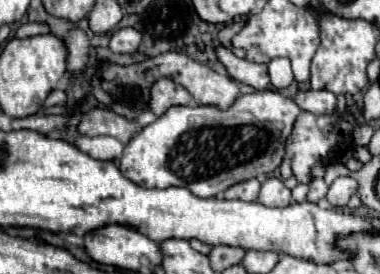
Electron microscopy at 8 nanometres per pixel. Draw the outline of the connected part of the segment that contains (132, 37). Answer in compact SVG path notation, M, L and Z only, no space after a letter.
M121 28L111 34L109 48L117 54L135 54L139 50L141 42L143 42L141 32L137 32L135 28Z

